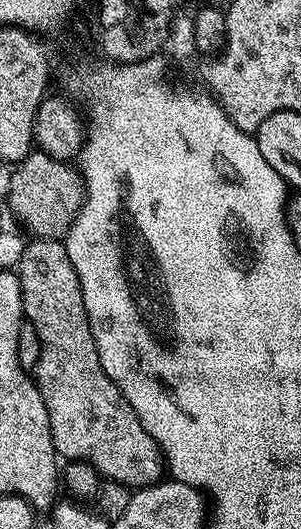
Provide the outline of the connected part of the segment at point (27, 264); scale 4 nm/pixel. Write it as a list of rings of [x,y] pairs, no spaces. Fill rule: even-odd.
[[[31,240],[18,261],[16,272],[22,292],[22,312],[29,325],[36,327],[36,335],[40,339],[40,363],[32,370],[32,376],[48,411],[54,452],[67,462],[88,463],[98,472],[99,477],[127,485],[132,491],[157,485],[164,477],[162,453],[152,435],[144,431],[128,399],[124,399],[116,383],[108,379],[100,363],[92,331],[88,327],[88,315],[84,311],[80,279],[76,275],[76,267],[72,267],[72,259],[68,259],[65,244],[61,240]]]

